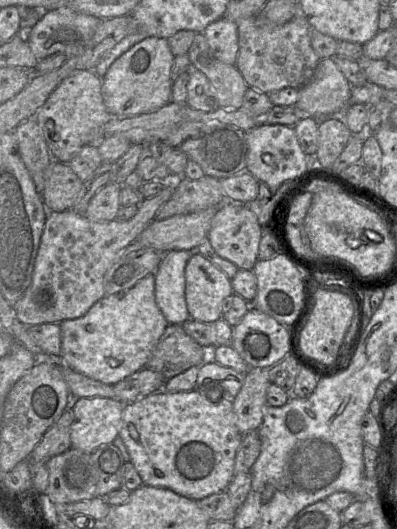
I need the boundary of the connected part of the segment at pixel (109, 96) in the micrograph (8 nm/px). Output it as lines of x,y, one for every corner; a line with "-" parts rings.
147,37
118,57
102,78
102,98
111,117
131,117
150,113
171,101
170,78
175,56
167,39

